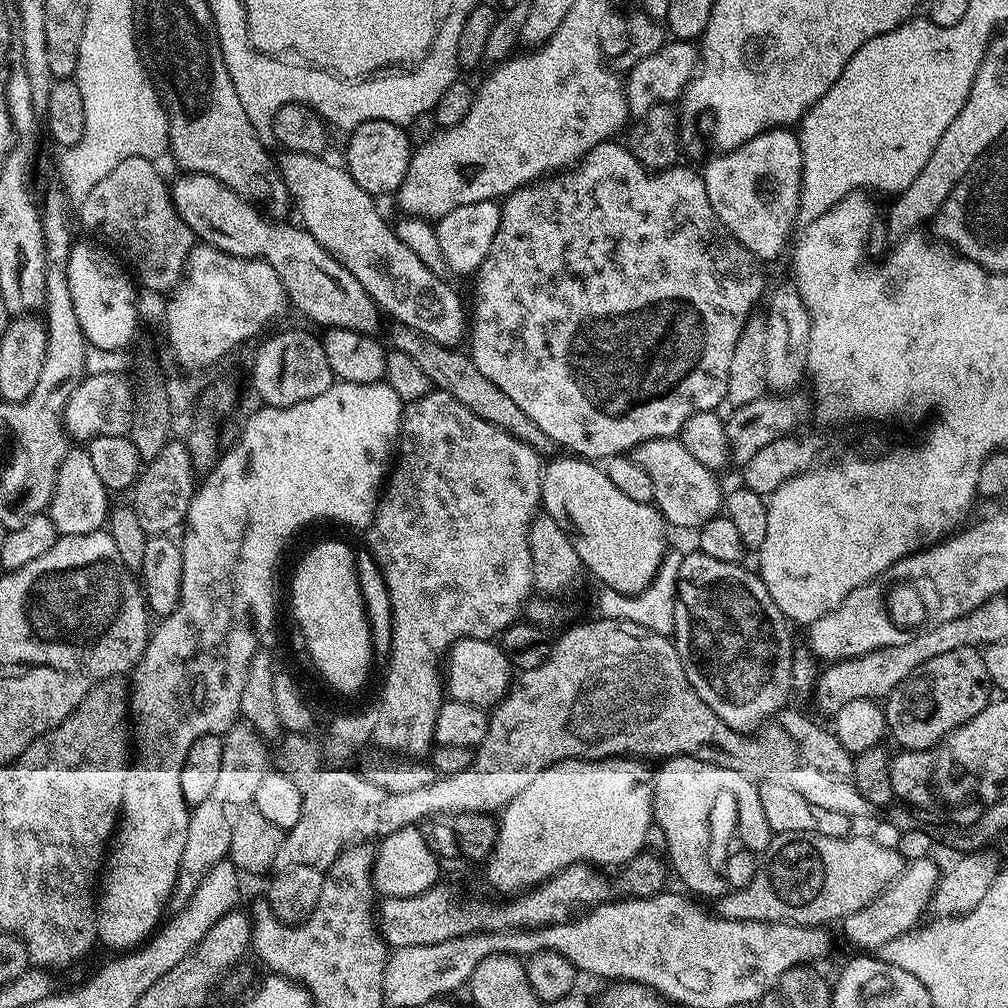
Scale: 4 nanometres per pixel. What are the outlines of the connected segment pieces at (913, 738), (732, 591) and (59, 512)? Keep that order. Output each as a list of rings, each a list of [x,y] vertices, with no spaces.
[[[981,649],[950,650],[950,654],[938,654],[938,658],[930,658],[930,662],[918,666],[914,674],[907,676],[887,696],[883,705],[884,720],[890,736],[900,743],[901,749],[926,750],[977,716],[988,705],[993,692]]]
[[[692,550],[689,556],[685,555],[681,559],[678,582],[676,583],[674,643],[680,655],[682,666],[686,670],[686,678],[690,682],[690,686],[698,694],[698,698],[702,698],[702,702],[706,702],[706,706],[710,706],[710,710],[714,710],[714,714],[718,714],[718,718],[722,718],[722,722],[726,722],[728,728],[732,728],[736,732],[755,733],[765,720],[775,716],[781,708],[789,703],[788,695],[793,695],[794,692],[792,687],[794,649],[792,649],[792,636],[788,633],[788,628],[790,629],[789,621],[785,620],[784,615],[778,610],[778,606],[774,606],[774,598],[770,598],[766,586],[760,581],[760,577],[755,571],[747,572],[744,566],[740,564],[718,562],[718,558],[710,558],[698,550]]]
[[[69,447],[68,453],[62,458],[62,466],[58,466],[54,494],[46,509],[46,514],[54,522],[57,533],[60,536],[77,536],[101,531],[107,525],[109,511],[109,490],[102,486],[102,478],[98,478],[94,466],[90,463],[87,447]]]

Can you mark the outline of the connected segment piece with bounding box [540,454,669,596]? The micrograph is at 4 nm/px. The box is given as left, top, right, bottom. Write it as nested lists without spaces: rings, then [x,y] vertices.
[[[560,454],[557,460],[543,465],[540,478],[540,498],[543,511],[554,520],[568,535],[577,551],[581,565],[588,568],[601,581],[603,587],[618,590],[622,594],[638,594],[650,586],[654,574],[662,566],[668,540],[664,537],[666,521],[652,504],[633,502],[626,494],[621,494],[614,487],[614,482],[606,478],[603,467],[599,463],[575,454]]]

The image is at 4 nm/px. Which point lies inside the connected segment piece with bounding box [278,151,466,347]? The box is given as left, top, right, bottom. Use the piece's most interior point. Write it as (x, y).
(343, 218)

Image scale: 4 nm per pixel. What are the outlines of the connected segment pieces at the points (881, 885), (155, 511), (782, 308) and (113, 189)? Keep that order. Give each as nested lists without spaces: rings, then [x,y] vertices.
[[[781,832],[771,839],[752,881],[715,901],[715,911],[725,920],[828,926],[831,920],[843,921],[844,917],[874,902],[882,890],[900,877],[906,863],[895,848],[878,846],[868,834],[823,836]]]
[[[169,439],[160,450],[158,456],[148,462],[133,485],[130,503],[138,514],[139,525],[149,536],[171,535],[183,525],[187,519],[189,502],[195,495],[196,470],[192,467],[192,459],[185,441]]]
[[[795,287],[780,288],[772,297],[769,295],[766,311],[766,382],[776,394],[797,391],[808,371],[806,354],[810,346],[810,314]]]
[[[146,156],[138,158],[126,158],[86,194],[84,200],[79,201],[80,220],[92,232],[97,232],[100,236],[105,236],[109,240],[109,245],[117,244],[124,251],[123,259],[132,263],[131,271],[149,288],[152,292],[171,293],[172,289],[180,283],[186,272],[188,255],[192,253],[194,247],[194,237],[192,231],[182,222],[178,210],[172,201],[172,194],[169,185],[164,184],[160,177],[160,172],[155,168],[153,161]]]

